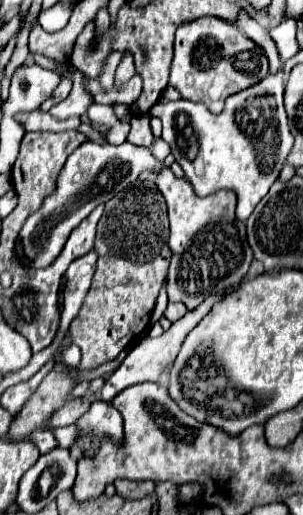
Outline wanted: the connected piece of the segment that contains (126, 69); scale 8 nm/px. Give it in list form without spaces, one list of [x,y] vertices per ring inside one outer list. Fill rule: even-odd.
[[[126,53],[122,63],[118,65],[118,71],[116,71],[116,83],[126,83],[130,77],[134,75],[134,61],[132,61],[132,55]]]

